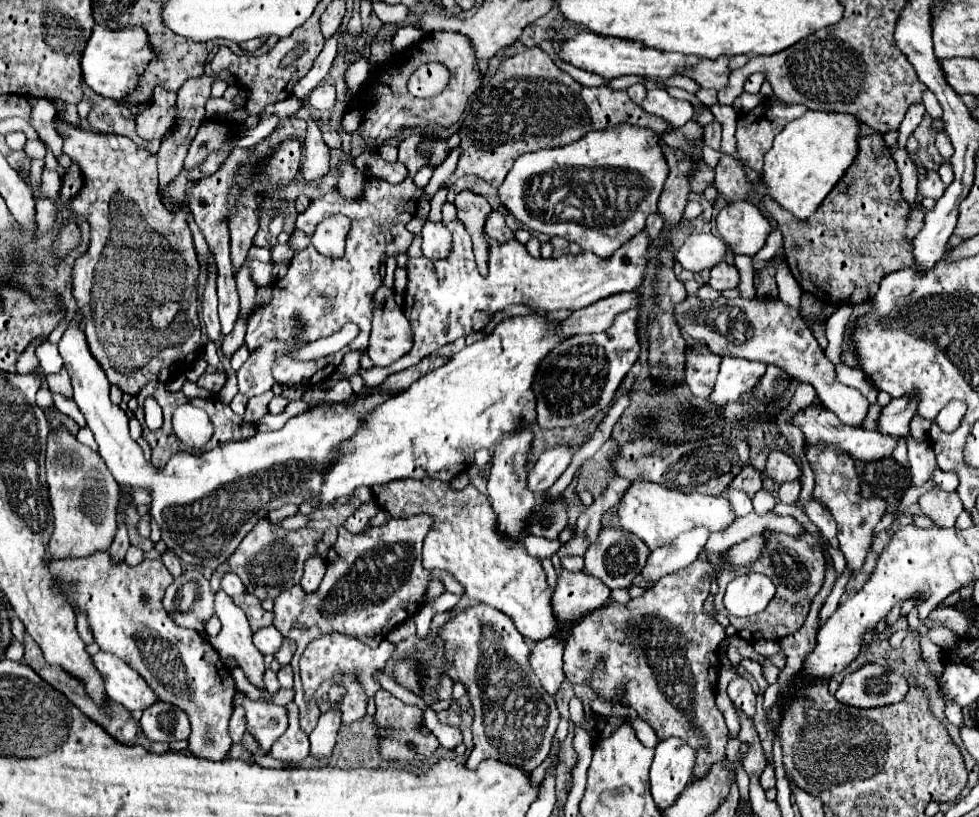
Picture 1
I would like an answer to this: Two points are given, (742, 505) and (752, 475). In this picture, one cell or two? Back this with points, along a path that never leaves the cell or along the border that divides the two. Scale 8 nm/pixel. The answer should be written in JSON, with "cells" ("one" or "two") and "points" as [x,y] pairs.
{"cells":"two","points":[[728,490],[734,489],[735,491],[745,492],[752,499]]}

